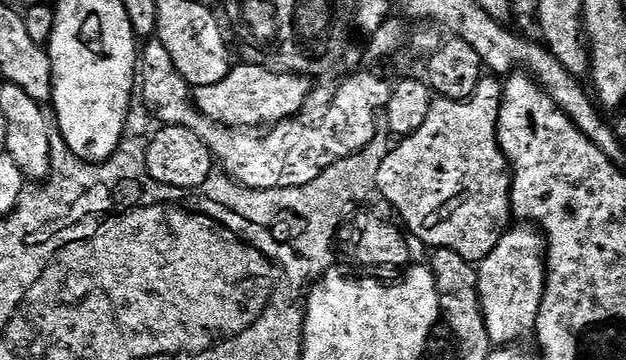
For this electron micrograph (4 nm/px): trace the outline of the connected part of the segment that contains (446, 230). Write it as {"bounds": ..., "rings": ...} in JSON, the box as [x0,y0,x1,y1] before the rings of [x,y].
{"bounds":[377,74,511,262],"rings":[[[485,74],[465,100],[434,99],[427,114],[427,122],[423,122],[419,130],[390,147],[377,175],[382,201],[386,205],[390,204],[401,215],[400,223],[414,241],[422,240],[423,243],[430,244],[430,249],[433,250],[455,250],[455,254],[470,262],[485,260],[487,254],[495,250],[499,238],[511,224],[509,161],[497,145],[497,119],[502,87],[502,81],[498,77]]]}

